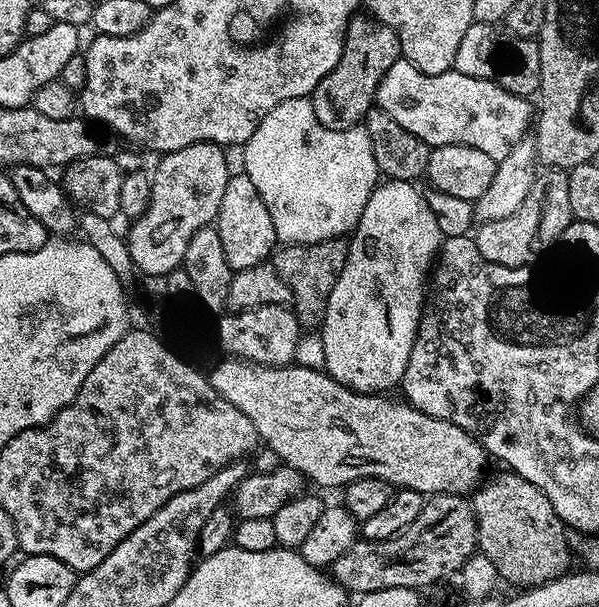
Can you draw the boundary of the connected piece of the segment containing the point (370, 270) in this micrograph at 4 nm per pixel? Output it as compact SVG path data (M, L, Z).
M384 179L376 184L361 218L349 236L345 266L329 294L327 308L323 311L323 360L327 375L354 392L383 394L402 381L409 354L413 350L419 320L423 317L425 289L429 273L439 255L439 245L445 237L429 208L424 193L415 189L412 181Z

